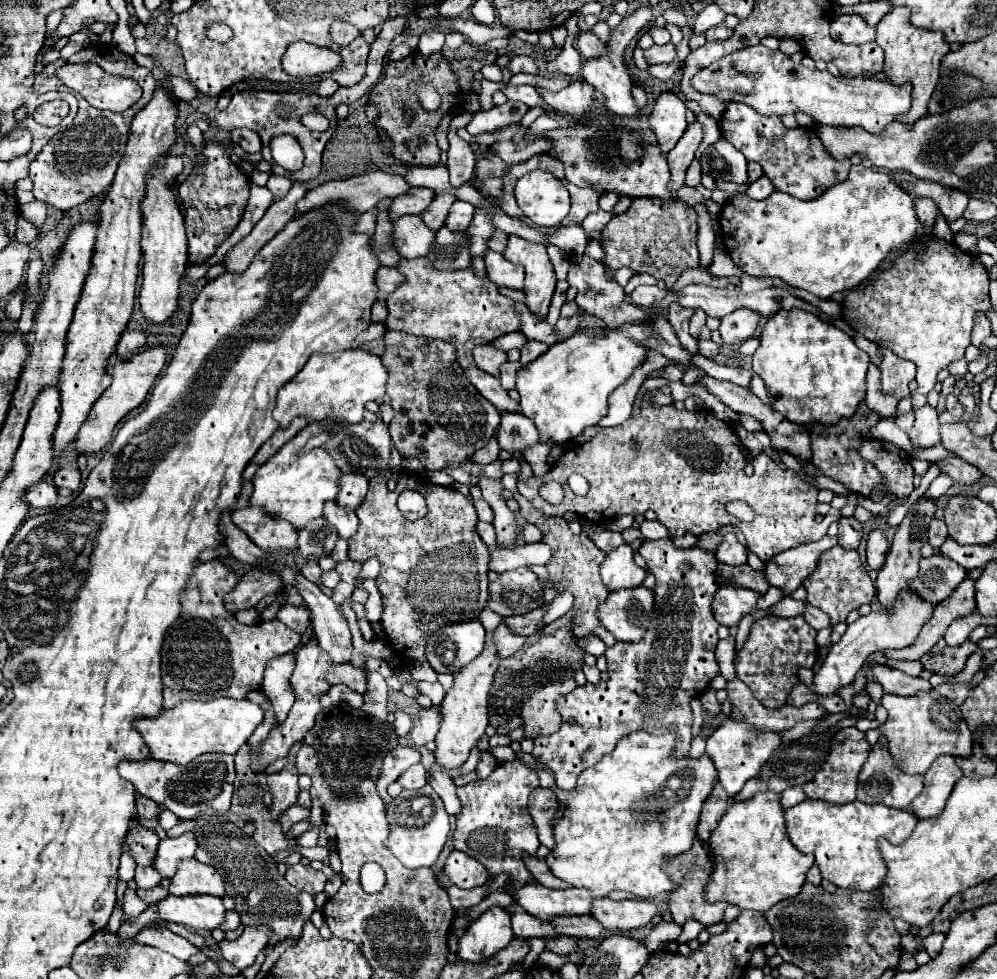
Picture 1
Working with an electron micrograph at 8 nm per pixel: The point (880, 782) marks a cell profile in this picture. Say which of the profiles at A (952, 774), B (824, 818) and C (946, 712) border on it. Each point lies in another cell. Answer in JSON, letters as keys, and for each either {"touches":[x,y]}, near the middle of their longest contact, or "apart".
{"A":{"touches":[919,792]},"B":{"touches":[882,804]},"C":{"touches":[897,762]}}

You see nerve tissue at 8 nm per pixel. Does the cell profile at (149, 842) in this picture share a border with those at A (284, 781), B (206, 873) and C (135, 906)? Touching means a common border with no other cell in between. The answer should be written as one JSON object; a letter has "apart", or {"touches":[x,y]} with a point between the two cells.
{"A":"apart","B":"apart","C":"apart"}

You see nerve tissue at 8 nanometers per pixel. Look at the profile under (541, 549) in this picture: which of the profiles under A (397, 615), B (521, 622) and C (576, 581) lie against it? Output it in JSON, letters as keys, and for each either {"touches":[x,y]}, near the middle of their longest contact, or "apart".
{"A":{"touches":[489,562]},"B":"apart","C":{"touches":[551,551]}}

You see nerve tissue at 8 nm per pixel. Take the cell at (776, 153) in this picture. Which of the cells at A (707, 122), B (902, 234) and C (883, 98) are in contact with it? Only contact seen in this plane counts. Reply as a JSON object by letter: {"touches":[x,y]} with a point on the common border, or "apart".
{"A":{"touches":[720,128]},"B":{"touches":[818,195]},"C":{"touches":[754,108]}}

